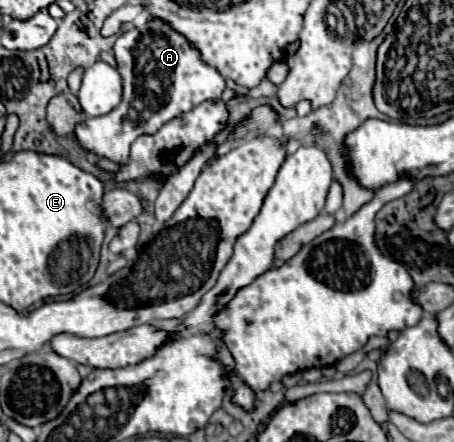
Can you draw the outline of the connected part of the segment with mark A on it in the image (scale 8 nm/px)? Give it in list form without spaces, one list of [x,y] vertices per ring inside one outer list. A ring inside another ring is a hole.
[[[149,21],[145,27],[133,27],[115,43],[117,69],[123,77],[123,101],[107,115],[89,117],[75,127],[75,139],[81,149],[113,163],[129,163],[131,143],[139,135],[153,135],[165,123],[181,113],[193,111],[207,99],[219,99],[225,91],[225,79],[205,65],[185,37],[173,33],[163,21]]]

